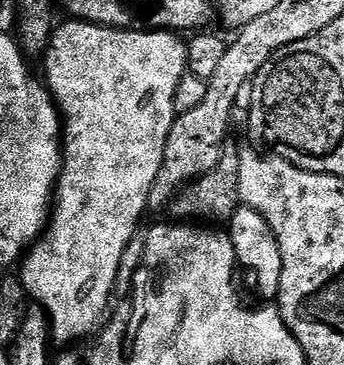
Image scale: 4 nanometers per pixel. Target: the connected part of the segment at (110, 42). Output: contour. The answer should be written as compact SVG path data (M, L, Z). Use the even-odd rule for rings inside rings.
M65 19L53 30L53 38L49 40L49 48L43 54L45 61L45 77L47 88L53 94L57 112L63 122L63 148L61 150L61 174L57 180L57 187L51 216L46 224L45 232L35 241L19 265L19 276L25 284L25 292L36 304L45 310L49 318L51 337L61 347L69 347L72 341L81 341L84 337L92 338L102 328L106 320L105 308L109 300L114 300L116 279L119 275L120 263L128 244L138 236L137 224L141 216L149 209L151 187L159 175L159 167L163 167L163 151L167 147L167 135L171 135L173 118L179 112L179 102L175 99L175 91L189 68L187 63L188 44L178 34L172 31L146 31L143 29L107 29L103 25L92 25L89 21Z

